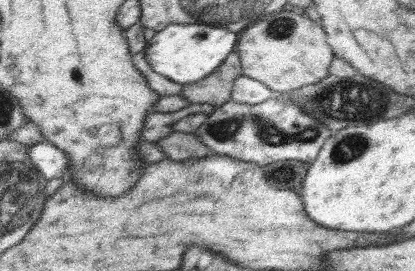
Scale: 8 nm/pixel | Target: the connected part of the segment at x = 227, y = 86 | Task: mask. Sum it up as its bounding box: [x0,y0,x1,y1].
[180,50,242,105]

